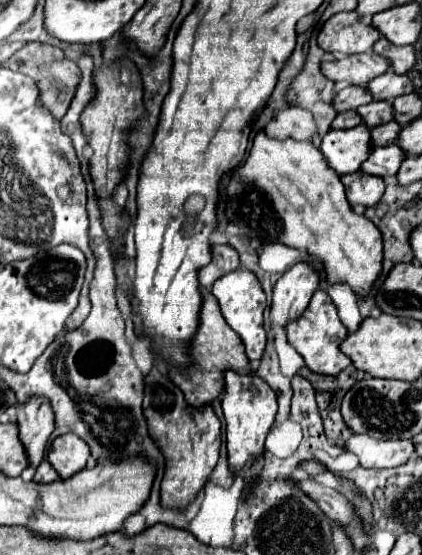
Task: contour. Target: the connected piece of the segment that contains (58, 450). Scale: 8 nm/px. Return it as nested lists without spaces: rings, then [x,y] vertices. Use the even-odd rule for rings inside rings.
[[[64,434],[54,438],[48,450],[48,462],[54,466],[60,478],[74,476],[78,470],[86,466],[88,458],[90,458],[90,448],[76,434]]]

